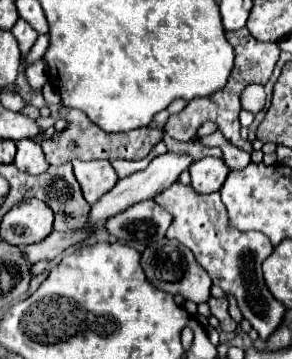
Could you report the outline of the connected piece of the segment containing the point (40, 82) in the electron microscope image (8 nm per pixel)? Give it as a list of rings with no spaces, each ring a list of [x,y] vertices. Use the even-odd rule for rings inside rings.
[[[44,59],[36,61],[34,65],[30,65],[30,67],[26,69],[26,79],[28,79],[28,83],[30,83],[34,89],[42,89],[42,87],[46,85],[48,77],[46,77],[46,65],[44,65]]]

